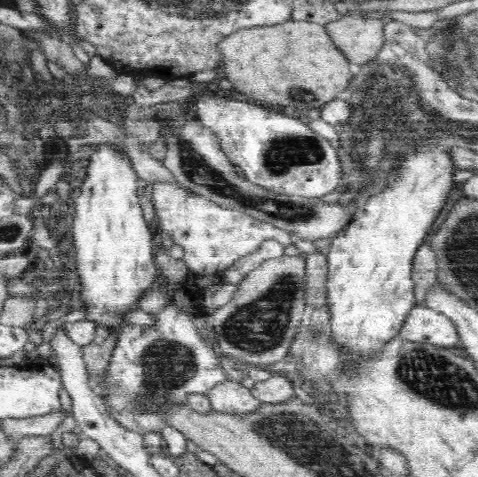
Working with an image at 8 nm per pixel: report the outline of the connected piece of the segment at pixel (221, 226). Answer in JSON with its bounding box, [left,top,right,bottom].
[152,182,296,278]

